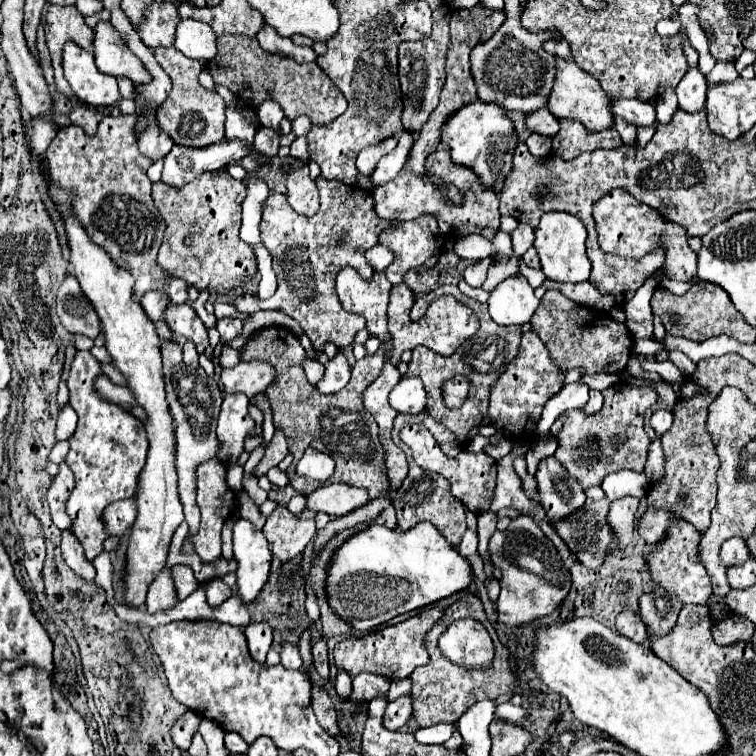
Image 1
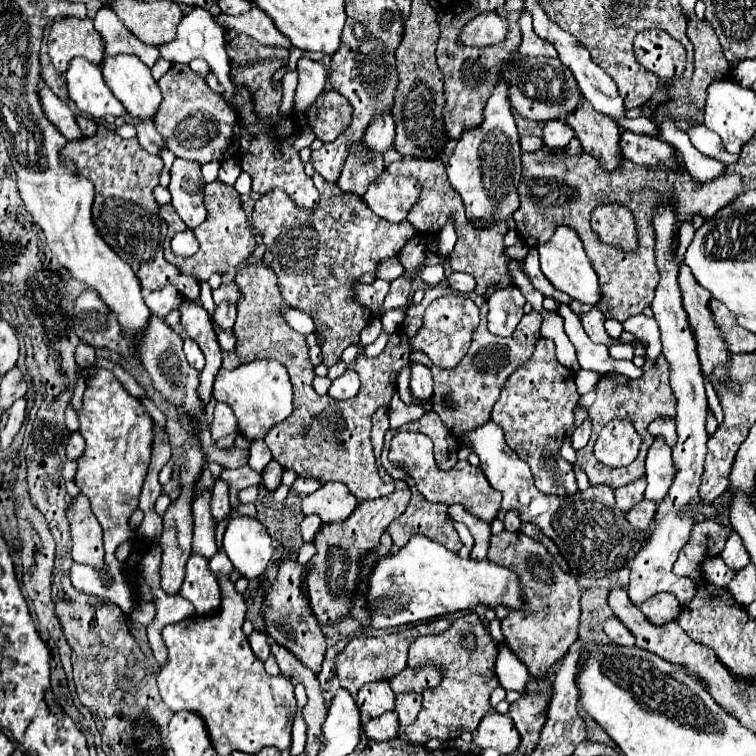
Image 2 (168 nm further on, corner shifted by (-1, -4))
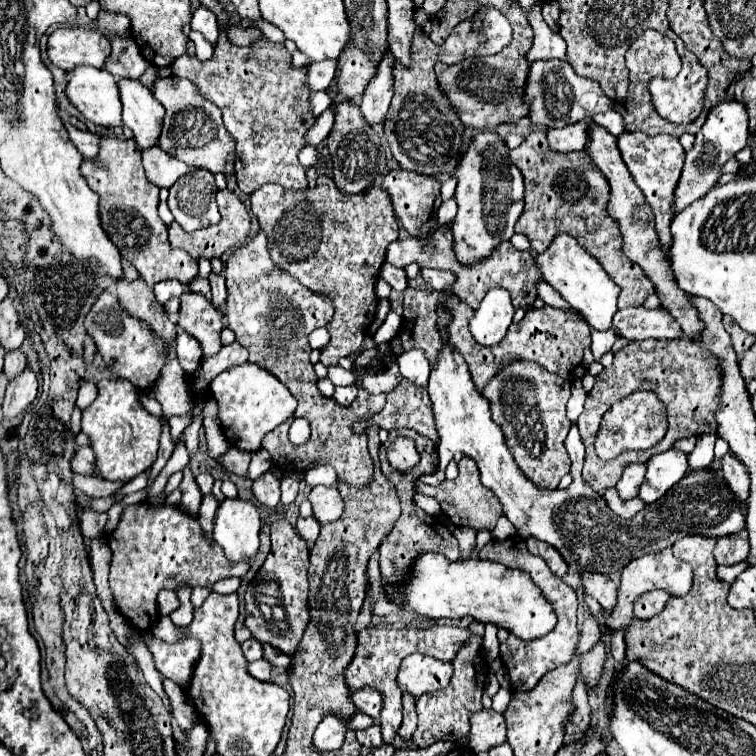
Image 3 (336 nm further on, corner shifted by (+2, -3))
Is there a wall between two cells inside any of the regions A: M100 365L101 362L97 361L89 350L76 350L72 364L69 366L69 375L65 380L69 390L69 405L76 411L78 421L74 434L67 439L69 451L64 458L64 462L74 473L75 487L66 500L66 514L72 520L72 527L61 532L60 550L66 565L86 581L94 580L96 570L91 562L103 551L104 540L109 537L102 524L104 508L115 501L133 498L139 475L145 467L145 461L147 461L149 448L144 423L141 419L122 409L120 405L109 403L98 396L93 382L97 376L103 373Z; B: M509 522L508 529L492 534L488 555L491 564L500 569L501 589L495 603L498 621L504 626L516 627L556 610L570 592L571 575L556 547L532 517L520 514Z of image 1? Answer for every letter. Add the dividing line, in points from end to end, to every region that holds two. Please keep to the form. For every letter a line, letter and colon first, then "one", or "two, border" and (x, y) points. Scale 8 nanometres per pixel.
A: two, border (71, 529), (81, 544), (84, 556), (90, 562)
B: one

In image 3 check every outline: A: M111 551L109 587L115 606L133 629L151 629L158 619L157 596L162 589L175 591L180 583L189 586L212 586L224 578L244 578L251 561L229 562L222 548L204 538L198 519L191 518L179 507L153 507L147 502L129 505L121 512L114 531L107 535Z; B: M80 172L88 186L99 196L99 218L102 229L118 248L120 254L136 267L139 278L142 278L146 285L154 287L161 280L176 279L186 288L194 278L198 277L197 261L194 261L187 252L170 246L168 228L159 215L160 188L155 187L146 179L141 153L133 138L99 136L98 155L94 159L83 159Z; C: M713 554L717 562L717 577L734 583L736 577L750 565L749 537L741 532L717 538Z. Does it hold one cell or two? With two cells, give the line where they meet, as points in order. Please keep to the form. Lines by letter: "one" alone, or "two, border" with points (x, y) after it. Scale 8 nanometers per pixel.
A: one
B: one
C: two, border (749, 560), (733, 563), (717, 565)

